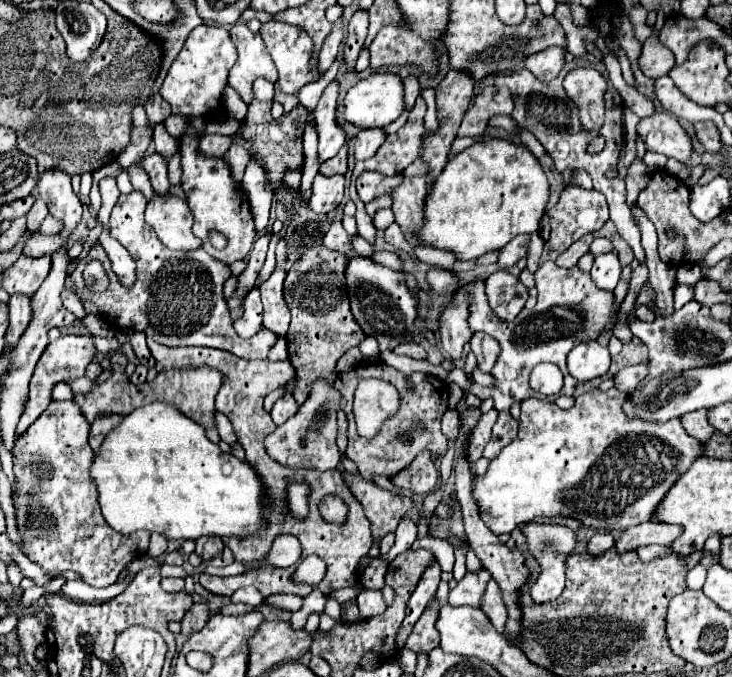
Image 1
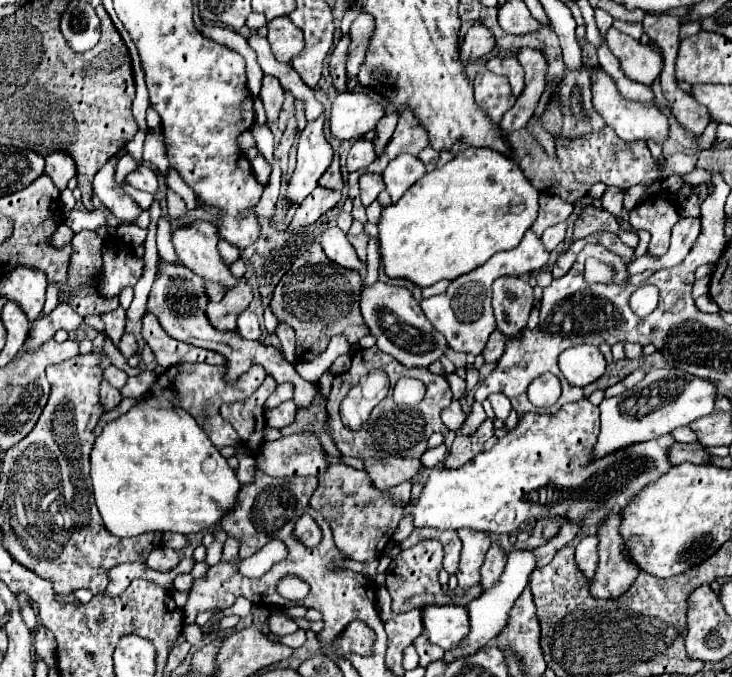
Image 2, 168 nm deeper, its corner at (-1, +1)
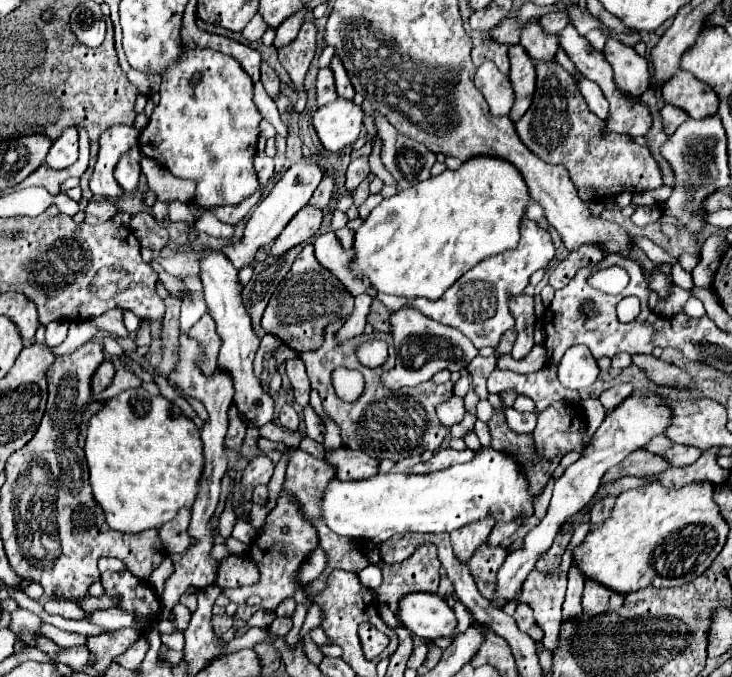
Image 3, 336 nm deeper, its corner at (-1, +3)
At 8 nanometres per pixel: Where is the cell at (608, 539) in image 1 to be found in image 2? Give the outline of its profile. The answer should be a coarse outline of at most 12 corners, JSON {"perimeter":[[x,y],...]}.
{"perimeter":[[598,538],[576,546],[576,562],[590,578],[598,562]]}

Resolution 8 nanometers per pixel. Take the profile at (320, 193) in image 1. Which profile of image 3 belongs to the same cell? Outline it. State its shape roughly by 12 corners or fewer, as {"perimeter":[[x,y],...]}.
{"perimeter":[[304,206],[274,240],[278,258],[302,242],[312,242],[322,210]]}

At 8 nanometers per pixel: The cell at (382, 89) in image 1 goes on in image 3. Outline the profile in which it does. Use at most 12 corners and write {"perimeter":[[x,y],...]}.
{"perimeter":[[336,98],[312,124],[328,152],[352,144],[364,112]]}

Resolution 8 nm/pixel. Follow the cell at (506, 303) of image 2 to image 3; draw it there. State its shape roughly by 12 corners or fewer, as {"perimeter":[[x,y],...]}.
{"perimeter":[[526,294],[510,298],[518,340],[514,360],[534,346],[534,300]]}

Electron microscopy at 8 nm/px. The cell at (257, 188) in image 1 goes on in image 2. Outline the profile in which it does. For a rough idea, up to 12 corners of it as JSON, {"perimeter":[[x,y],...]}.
{"perimeter":[[258,152],[250,164],[262,186],[268,184],[272,166]]}

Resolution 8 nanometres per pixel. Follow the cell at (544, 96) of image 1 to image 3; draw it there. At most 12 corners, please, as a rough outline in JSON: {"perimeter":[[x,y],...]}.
{"perimeter":[[496,42],[472,48],[474,66],[492,60],[504,74],[510,70],[508,48]]}

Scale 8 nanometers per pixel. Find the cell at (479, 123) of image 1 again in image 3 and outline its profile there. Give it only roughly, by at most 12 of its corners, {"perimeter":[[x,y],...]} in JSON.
{"perimeter":[[484,62],[474,86],[494,116],[506,116],[514,104],[508,76]]}

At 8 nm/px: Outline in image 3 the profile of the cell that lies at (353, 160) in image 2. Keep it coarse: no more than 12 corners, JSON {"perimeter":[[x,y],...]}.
{"perimeter":[[368,158],[352,160],[346,170],[346,192],[368,178]]}

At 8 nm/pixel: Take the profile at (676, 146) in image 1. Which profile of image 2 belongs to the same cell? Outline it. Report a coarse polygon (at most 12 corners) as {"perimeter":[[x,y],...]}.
{"perimeter":[[604,70],[592,76],[592,102],[624,142],[664,144],[668,118],[624,100]]}

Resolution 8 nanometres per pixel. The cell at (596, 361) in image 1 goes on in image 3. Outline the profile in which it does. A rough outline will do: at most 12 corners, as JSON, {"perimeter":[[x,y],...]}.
{"perimeter":[[586,346],[566,350],[556,366],[562,386],[588,388],[598,366]]}

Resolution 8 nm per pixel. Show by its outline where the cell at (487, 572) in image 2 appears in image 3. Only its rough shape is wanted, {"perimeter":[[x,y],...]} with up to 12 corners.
{"perimeter":[[496,522],[488,542],[502,546],[522,522]]}

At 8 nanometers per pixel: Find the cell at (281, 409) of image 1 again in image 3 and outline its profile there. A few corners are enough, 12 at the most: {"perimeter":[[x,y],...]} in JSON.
{"perimeter":[[290,404],[280,410],[280,426],[298,430],[298,414]]}

